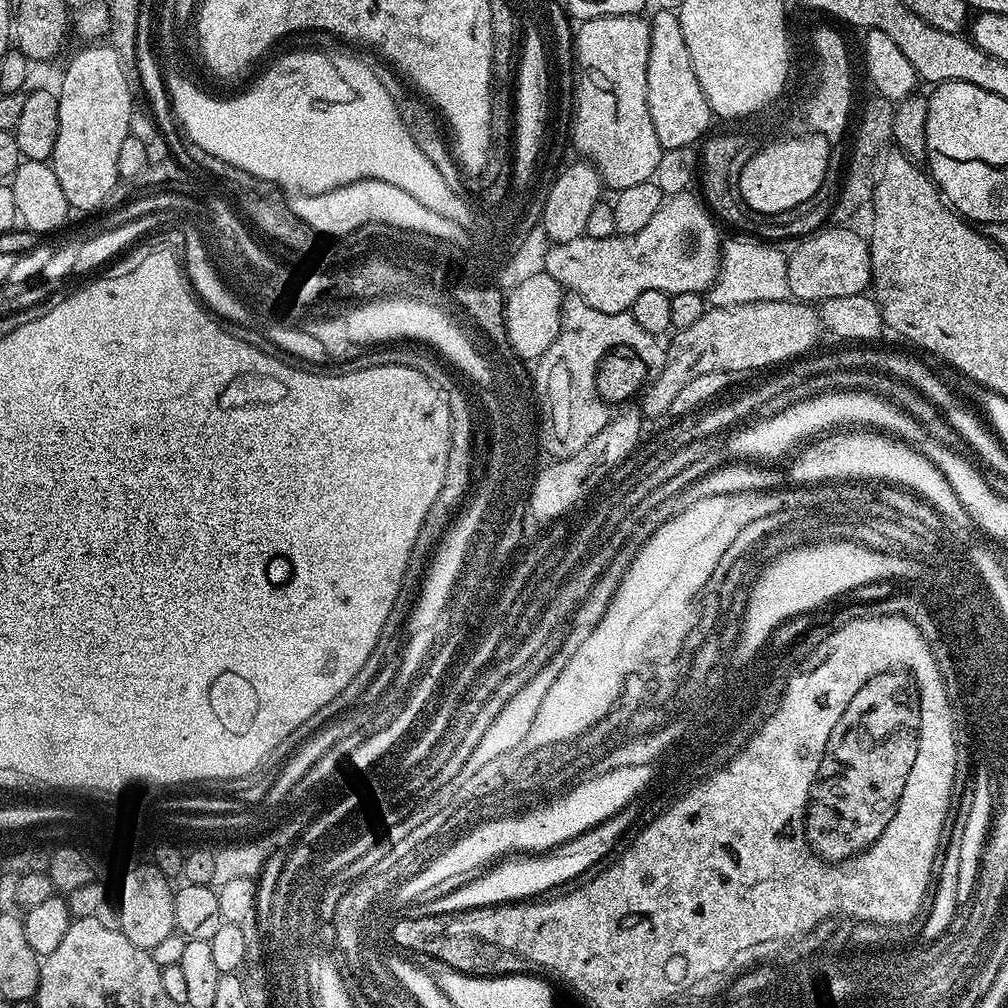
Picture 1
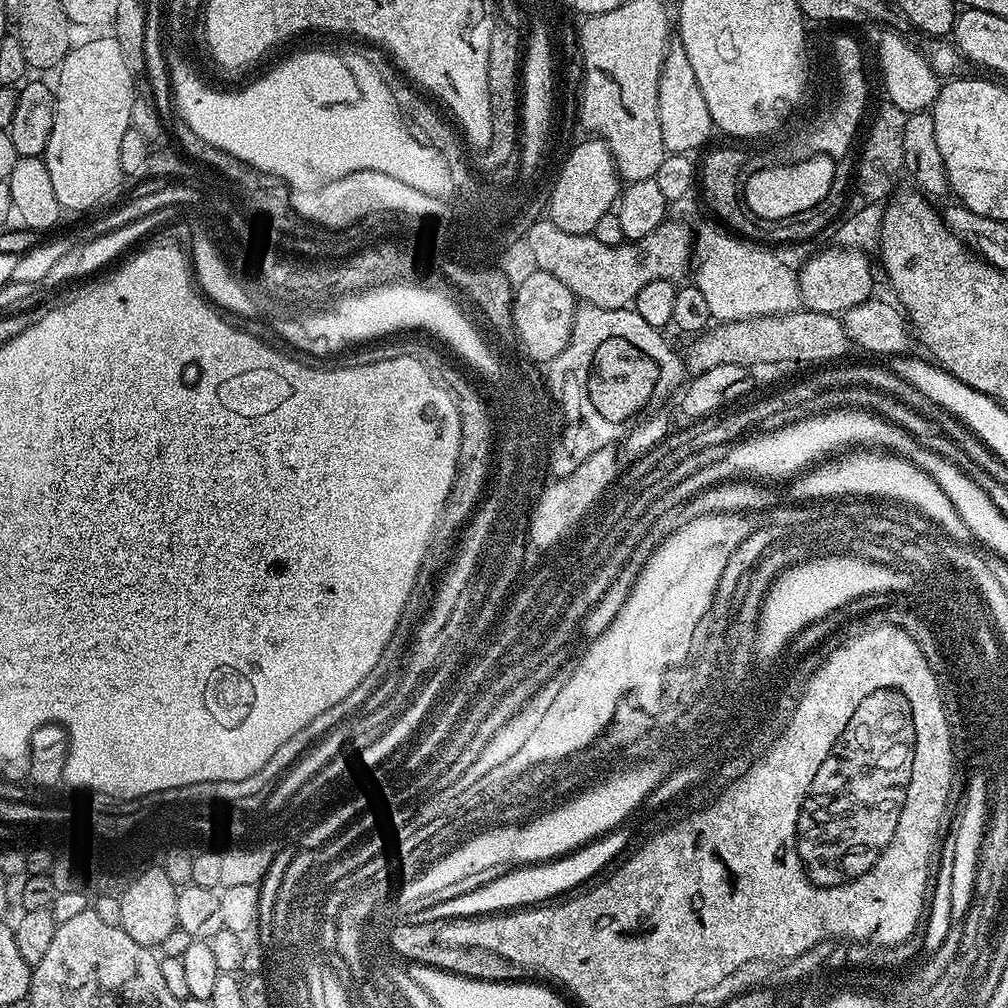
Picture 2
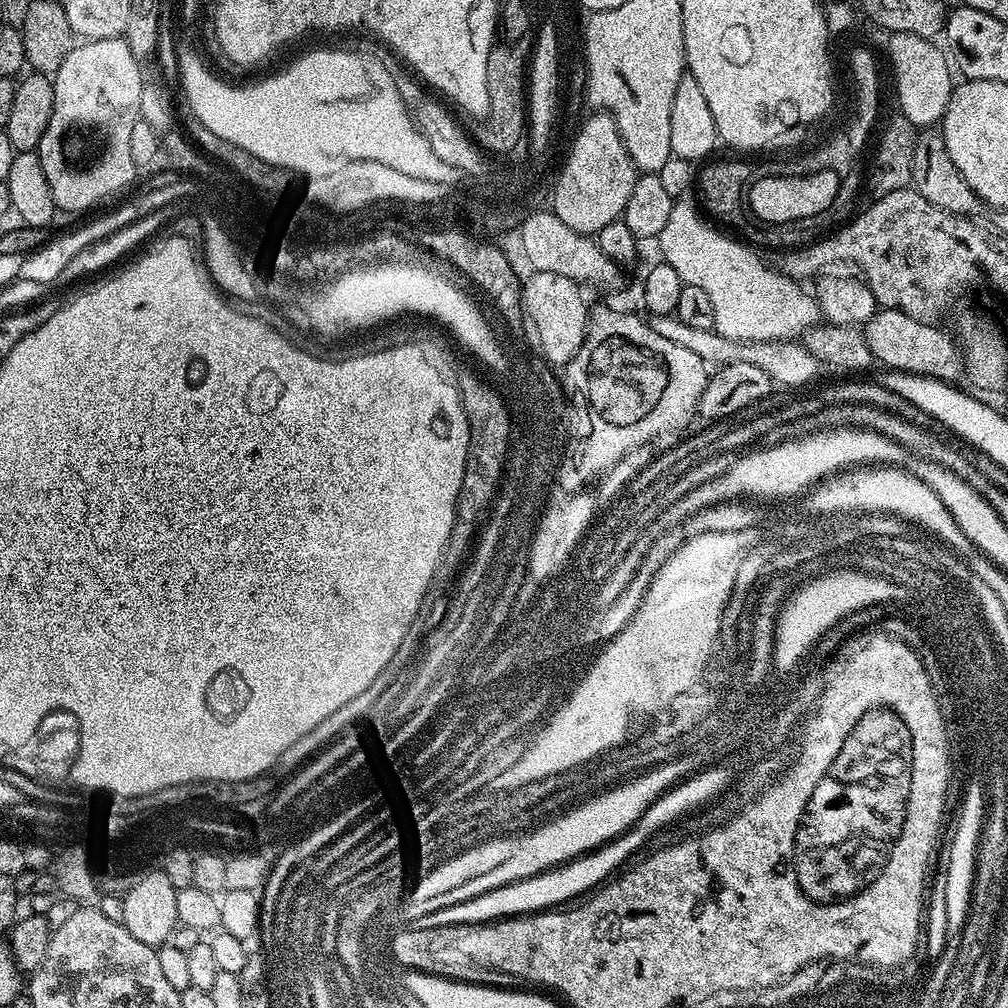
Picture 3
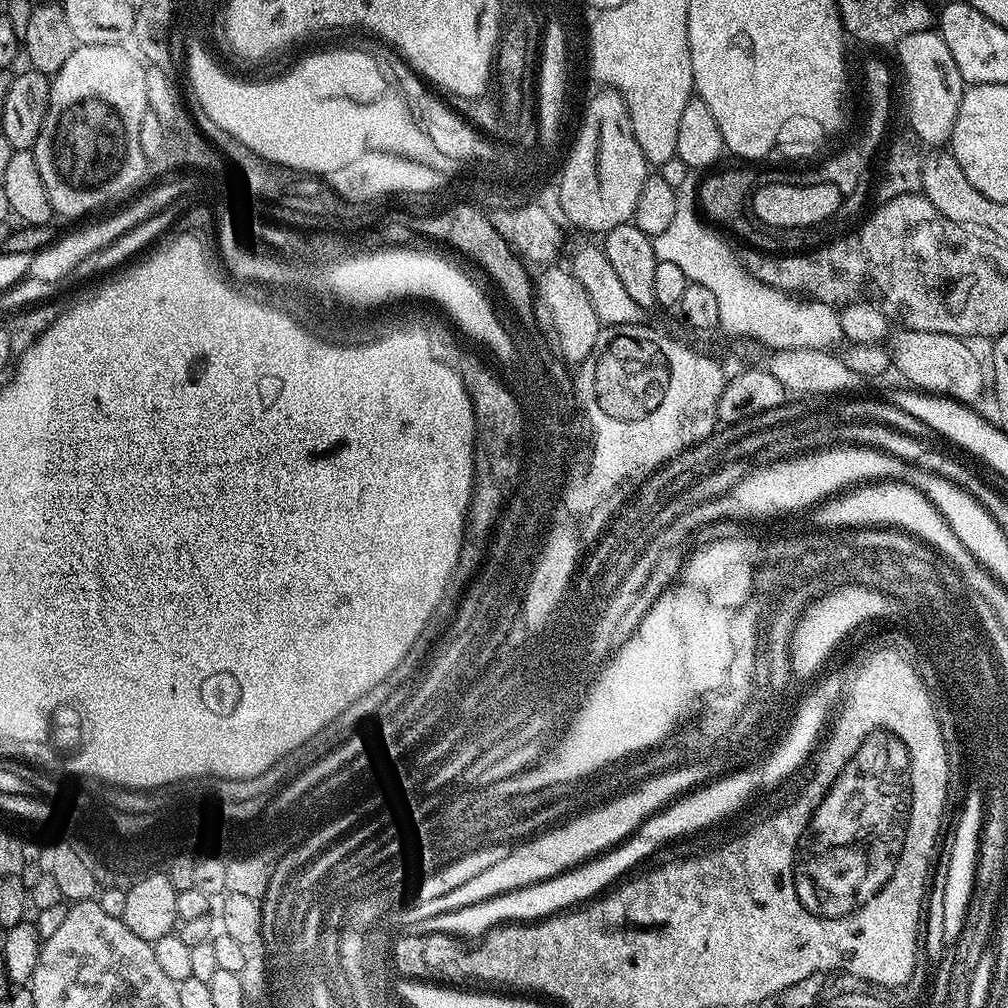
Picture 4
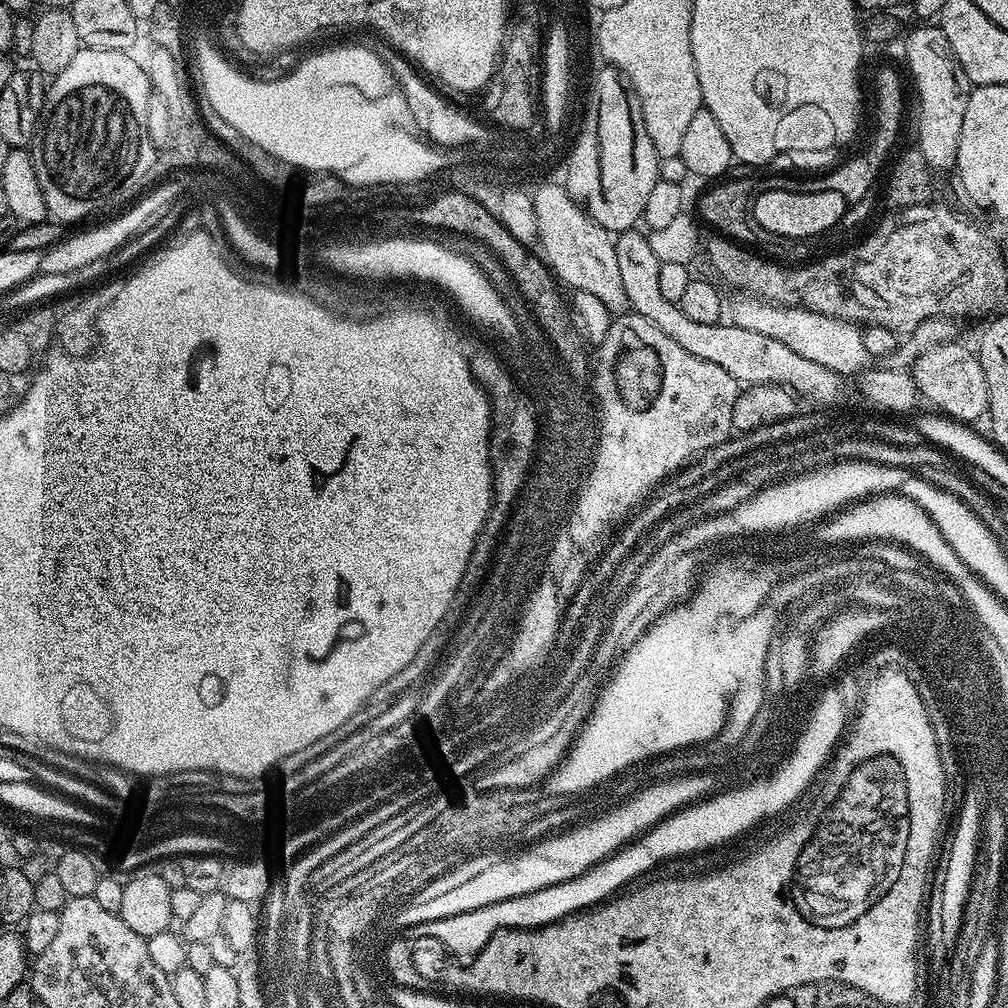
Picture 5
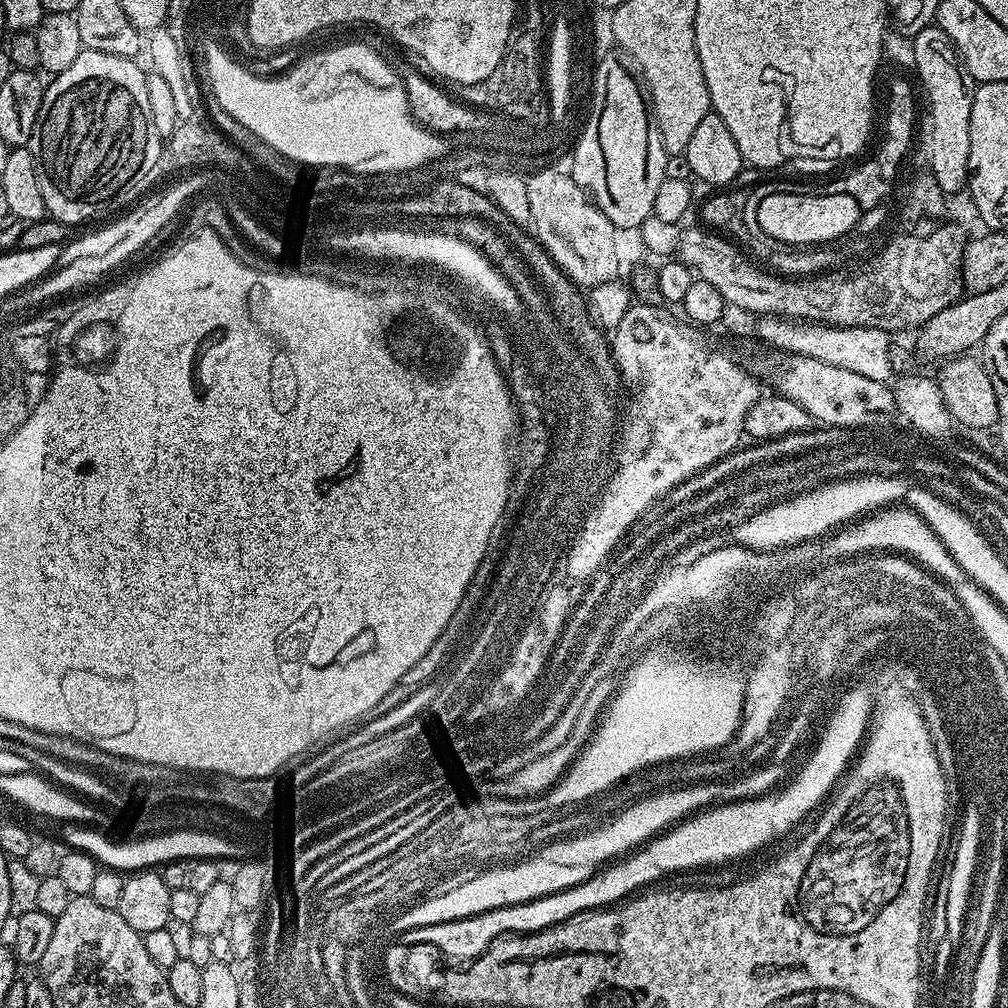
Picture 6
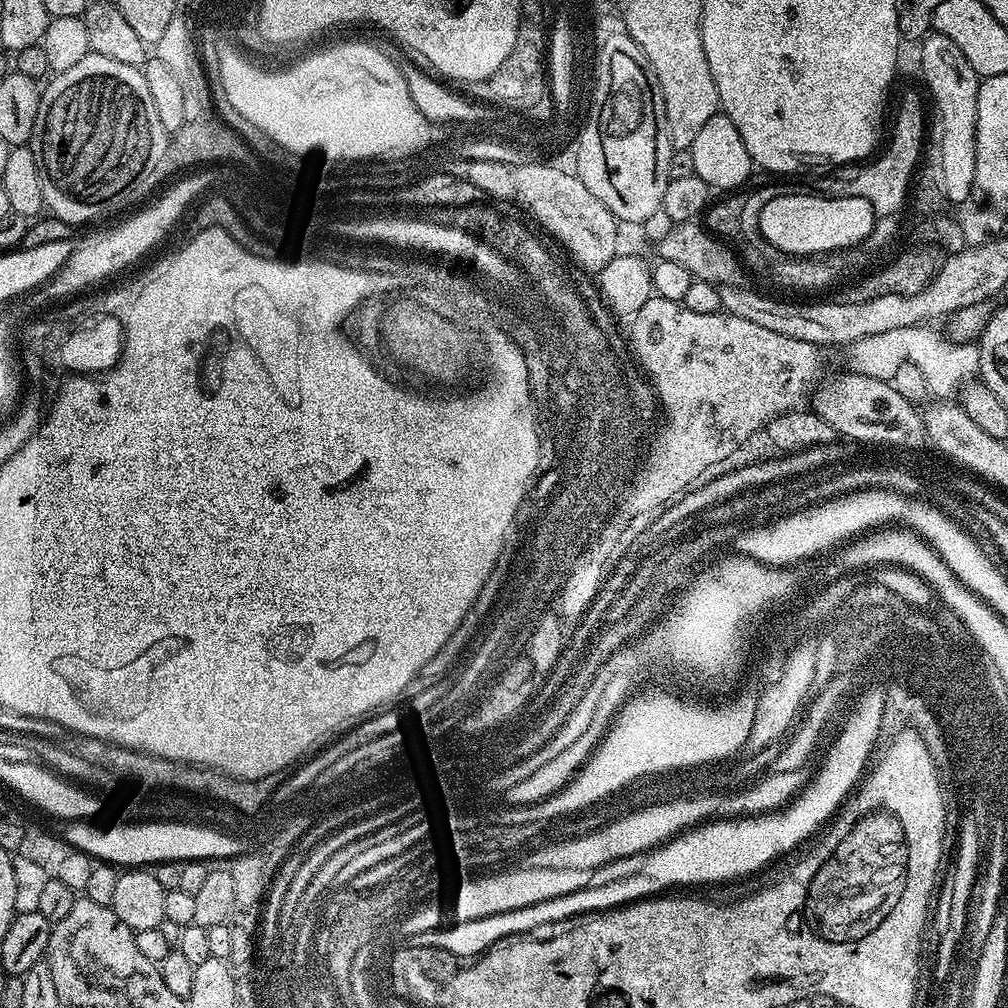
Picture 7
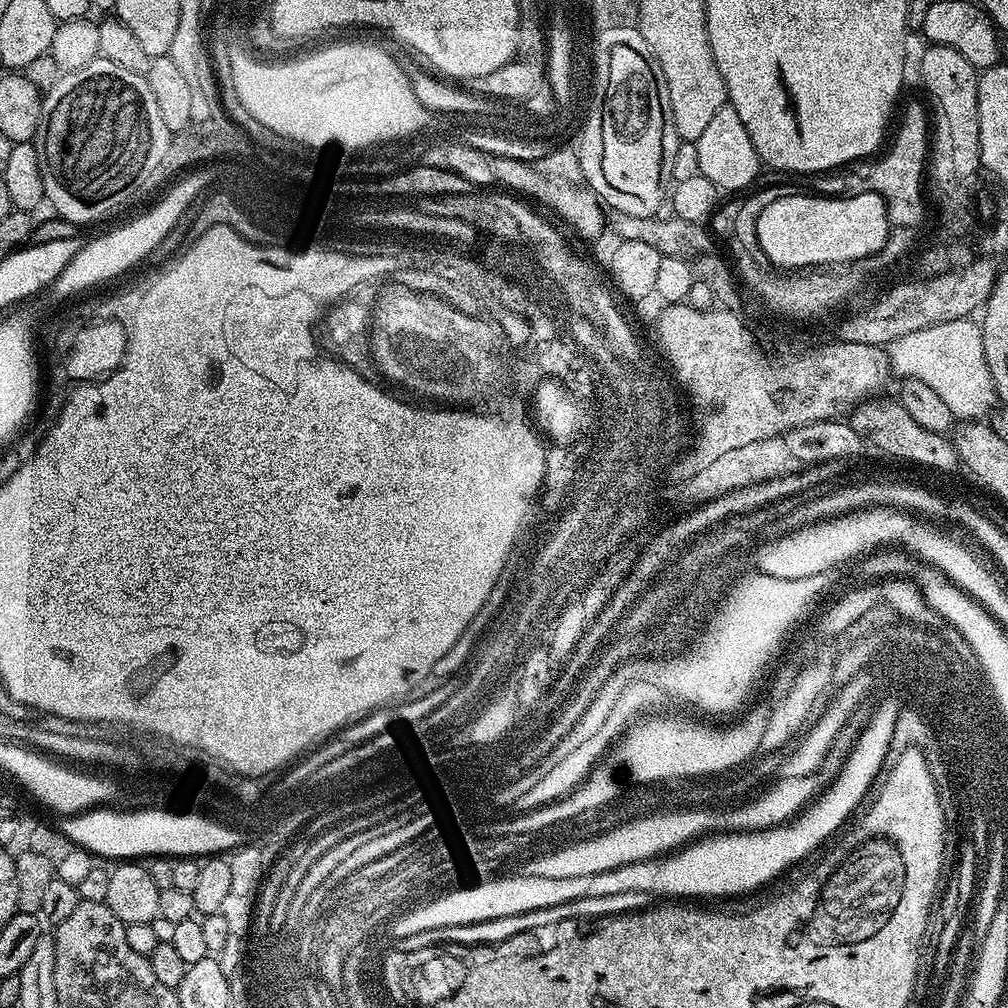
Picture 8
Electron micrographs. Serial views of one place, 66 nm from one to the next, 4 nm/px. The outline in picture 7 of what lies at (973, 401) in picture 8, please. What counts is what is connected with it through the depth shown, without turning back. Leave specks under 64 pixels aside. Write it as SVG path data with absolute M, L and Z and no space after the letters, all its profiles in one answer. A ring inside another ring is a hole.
M932 326L887 330L854 341L850 345L848 360L851 371L860 376L891 381L903 363L910 362L922 370L928 383L928 391L936 398L952 398L979 373L980 349L975 343L958 344L948 339L943 331L935 332Z

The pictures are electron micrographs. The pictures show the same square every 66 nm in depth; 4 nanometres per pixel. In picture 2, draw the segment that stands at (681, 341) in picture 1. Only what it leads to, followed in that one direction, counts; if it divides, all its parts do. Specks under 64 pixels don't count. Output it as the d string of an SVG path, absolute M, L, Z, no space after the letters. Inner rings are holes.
M805 308L796 309L786 315L759 316L756 319L723 321L709 327L699 335L692 352L684 356L685 369L691 375L704 373L720 365L742 365L754 368L756 364L780 364L782 362L816 362L814 364L830 364L839 361L852 348L851 335L844 322L833 313L810 311Z

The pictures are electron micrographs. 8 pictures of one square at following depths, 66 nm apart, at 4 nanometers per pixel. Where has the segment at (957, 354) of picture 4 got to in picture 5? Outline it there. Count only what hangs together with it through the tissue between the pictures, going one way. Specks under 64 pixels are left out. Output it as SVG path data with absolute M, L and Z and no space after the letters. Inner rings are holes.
M961 342L939 344L923 352L914 366L911 375L916 380L920 395L925 401L937 404L939 411L953 420L975 422L988 410L988 387L986 374L980 365L979 355Z

